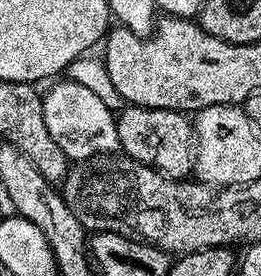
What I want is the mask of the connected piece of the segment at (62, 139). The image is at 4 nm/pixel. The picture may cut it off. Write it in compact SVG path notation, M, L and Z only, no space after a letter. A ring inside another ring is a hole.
M63 78L55 83L50 85L52 88L48 92L42 93L45 127L49 130L49 138L61 146L68 161L91 162L106 157L103 156L106 152L118 153L120 147L115 125L116 113L112 108L105 106L97 94L92 94L85 86L72 80ZM59 82L60 84L55 84Z

